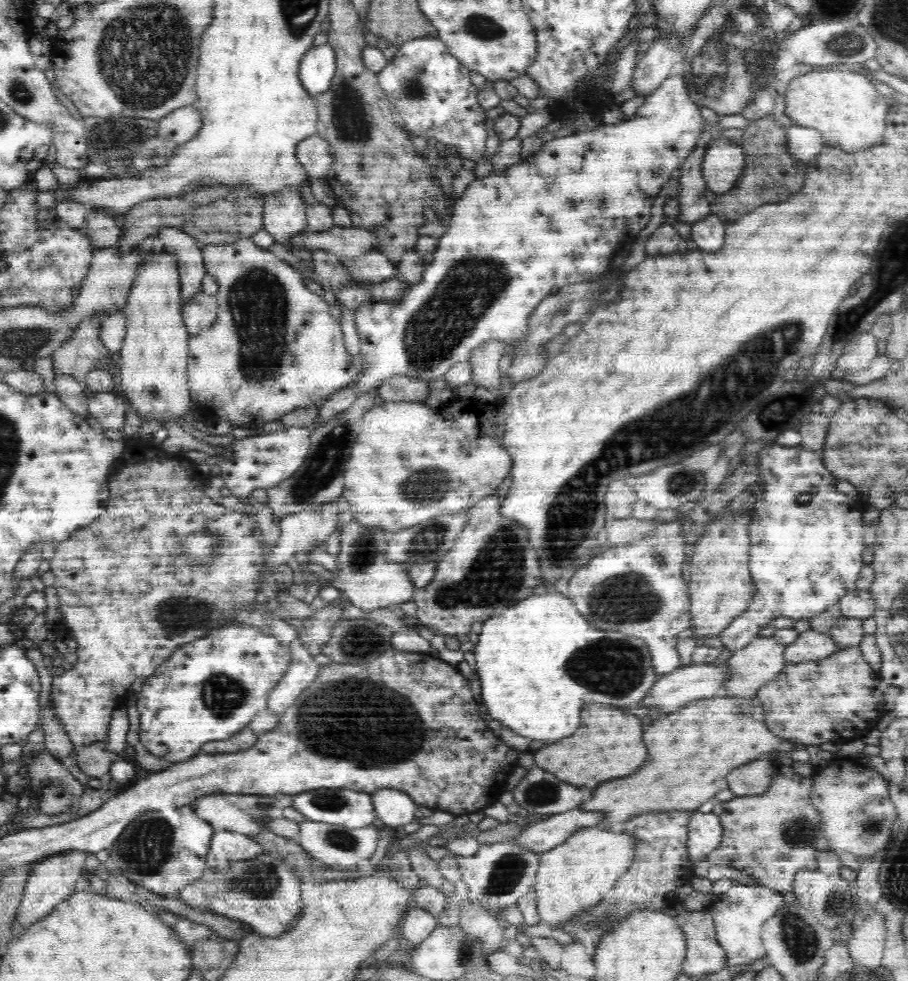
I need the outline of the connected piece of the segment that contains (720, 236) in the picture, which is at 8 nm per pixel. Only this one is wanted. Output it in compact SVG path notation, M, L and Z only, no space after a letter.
M715 213L691 224L690 245L706 251L718 250L724 244L726 223Z

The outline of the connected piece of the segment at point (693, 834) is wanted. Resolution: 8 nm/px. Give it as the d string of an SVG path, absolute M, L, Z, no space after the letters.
M696 810L691 814L687 824L687 851L693 863L707 860L707 856L720 846L722 825L716 814L701 813Z

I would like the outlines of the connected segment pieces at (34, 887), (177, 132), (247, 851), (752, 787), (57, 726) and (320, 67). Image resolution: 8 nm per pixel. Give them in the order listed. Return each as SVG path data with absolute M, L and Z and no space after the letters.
M68 851L67 855L51 856L50 859L41 860L33 865L20 900L20 912L15 920L18 931L27 929L32 923L48 916L68 896L72 896L78 878L86 872L84 865L86 856L88 856L86 851Z
M188 106L159 119L158 132L167 133L176 141L190 141L200 130L203 118L193 106Z
M222 830L214 832L210 840L207 866L215 872L224 872L232 865L232 862L250 860L263 852L262 845L254 838L242 835L239 832Z
M758 758L735 768L727 776L727 788L734 797L764 794L773 778L773 761Z
M51 703L49 706L44 706L42 710L41 727L43 732L43 740L45 741L45 750L52 753L56 759L64 761L69 766L74 767L75 761L71 760L70 752L72 752L73 742L67 735L64 726L57 722L53 716L53 708Z
M331 44L313 46L302 58L299 76L303 87L318 98L332 83L336 73L336 52Z

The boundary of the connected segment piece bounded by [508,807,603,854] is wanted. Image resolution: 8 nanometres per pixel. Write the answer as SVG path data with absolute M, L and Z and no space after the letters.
M576 807L572 810L551 815L549 818L537 823L530 824L519 835L512 837L511 842L515 842L521 848L527 848L530 852L542 854L549 849L556 848L556 845L565 840L571 833L576 832L577 829L588 828L590 825L598 825L603 819L603 814L599 810L594 812L584 812L581 808Z

